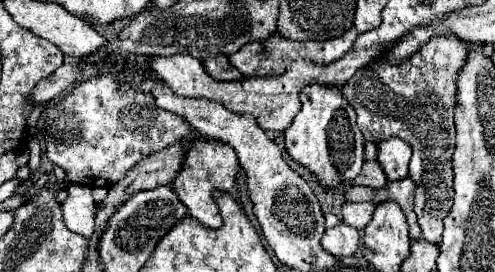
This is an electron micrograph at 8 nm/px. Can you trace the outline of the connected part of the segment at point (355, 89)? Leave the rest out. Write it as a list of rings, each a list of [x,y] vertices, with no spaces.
[[[436,37],[430,39],[414,57],[400,65],[390,65],[384,61],[372,63],[368,69],[360,69],[348,83],[342,87],[346,101],[354,107],[358,115],[358,129],[372,143],[380,143],[390,137],[400,137],[406,141],[414,155],[410,163],[410,177],[416,181],[416,201],[414,211],[422,229],[422,237],[430,243],[440,243],[444,231],[444,215],[448,213],[452,201],[452,151],[454,151],[454,119],[452,111],[456,105],[456,71],[464,67],[464,55],[468,55],[470,43],[460,43],[456,37]]]

